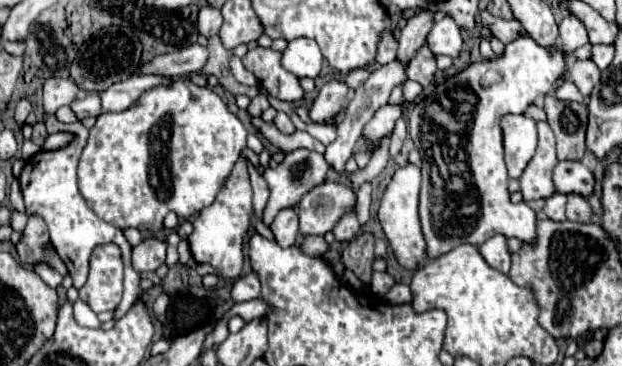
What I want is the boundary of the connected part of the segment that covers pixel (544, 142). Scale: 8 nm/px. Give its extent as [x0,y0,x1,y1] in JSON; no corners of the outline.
[520,122,558,202]

